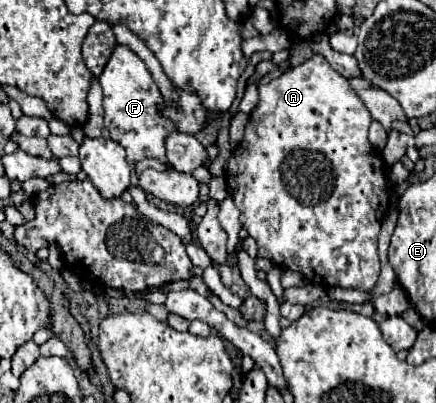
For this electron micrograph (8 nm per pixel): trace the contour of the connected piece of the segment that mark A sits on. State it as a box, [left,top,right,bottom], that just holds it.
[227,55,389,293]

